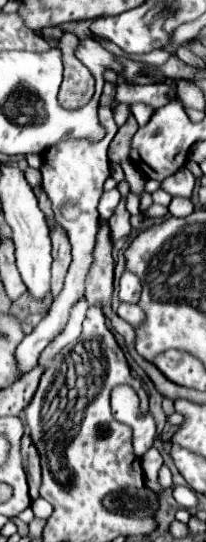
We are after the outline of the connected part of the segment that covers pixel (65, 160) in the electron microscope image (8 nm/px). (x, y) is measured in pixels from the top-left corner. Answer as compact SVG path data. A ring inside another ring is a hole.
M102 105L98 109L100 113L100 121L106 127L106 137L98 143L90 143L90 141L64 141L58 143L54 147L50 147L44 153L44 161L42 161L42 175L44 175L44 191L52 201L52 211L56 215L56 221L62 223L62 227L68 233L70 245L72 245L72 263L70 269L66 273L64 279L64 287L62 291L56 295L56 299L52 301L50 313L38 323L38 327L26 335L26 339L18 345L16 349L16 361L20 371L30 371L32 367L36 367L38 363L38 355L44 351L44 347L58 335L62 333L62 329L66 327L68 319L70 319L70 309L76 301L80 301L86 293L86 275L90 271L90 265L94 261L94 245L96 245L96 235L98 235L98 223L100 223L100 215L96 211L98 207L98 199L102 195L102 185L104 181L110 177L110 159L108 159L108 145L114 139L118 125L114 123L112 117L112 105Z

